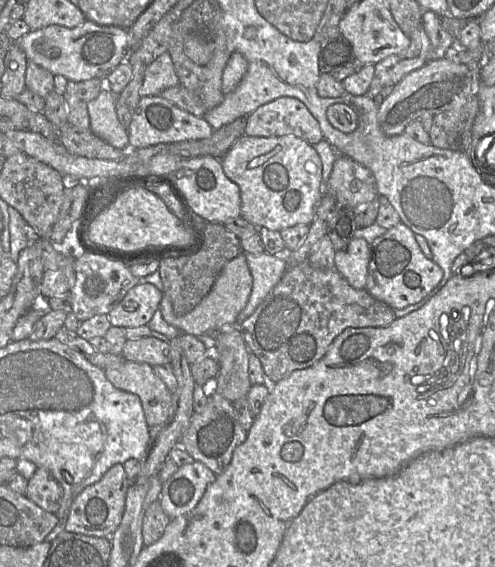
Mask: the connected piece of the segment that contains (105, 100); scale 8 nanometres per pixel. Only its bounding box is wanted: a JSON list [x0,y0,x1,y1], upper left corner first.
[88,87,130,151]

